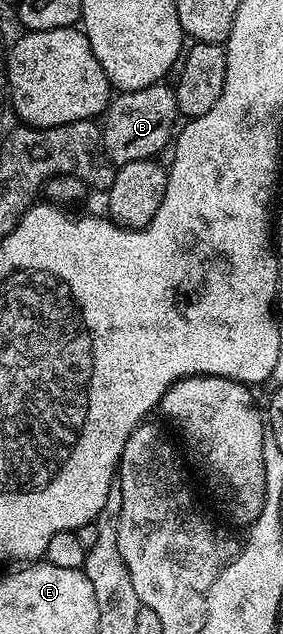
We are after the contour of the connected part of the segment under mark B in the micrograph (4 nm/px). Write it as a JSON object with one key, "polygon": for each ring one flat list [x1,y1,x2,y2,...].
{"polygon":[[157,84,117,93,102,118,102,150,107,161,121,167,127,162,156,156,167,142,169,145,173,141,176,118,176,91,171,85]]}

